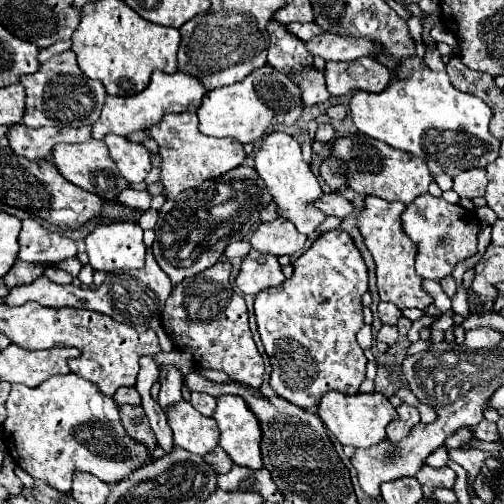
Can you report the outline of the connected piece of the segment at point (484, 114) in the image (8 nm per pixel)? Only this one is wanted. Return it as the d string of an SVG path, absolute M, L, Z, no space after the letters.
M424 67L422 71L414 71L414 75L406 81L392 83L382 93L358 91L350 101L350 113L360 133L380 139L390 147L408 151L410 155L424 159L432 175L446 173L454 177L468 169L484 169L488 163L500 157L500 139L494 139L494 135L490 135L490 129L488 129L492 119L490 107L482 99L454 89L446 73L438 73L428 67Z

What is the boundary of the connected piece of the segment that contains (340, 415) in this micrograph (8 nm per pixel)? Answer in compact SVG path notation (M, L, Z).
M330 391L318 403L318 417L324 421L324 425L334 433L334 437L342 445L350 445L354 449L360 449L360 447L366 449L386 439L386 427L390 421L396 419L396 409L380 393L370 393L370 395L356 393L348 397L338 391Z

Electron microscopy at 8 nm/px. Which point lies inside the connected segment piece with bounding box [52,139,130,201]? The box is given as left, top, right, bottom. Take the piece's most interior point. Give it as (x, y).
(88, 165)

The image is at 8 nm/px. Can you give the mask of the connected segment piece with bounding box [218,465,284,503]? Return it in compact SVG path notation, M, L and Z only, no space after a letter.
M234 465L228 473L218 475L218 487L224 491L252 491L260 493L266 501L282 503L284 495L278 493L278 485L274 483L270 471L266 469L250 469Z

